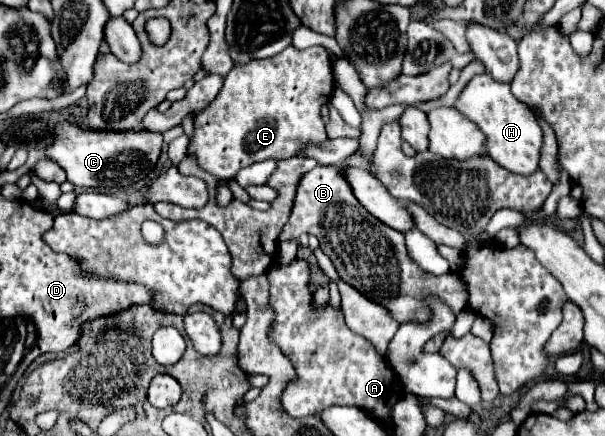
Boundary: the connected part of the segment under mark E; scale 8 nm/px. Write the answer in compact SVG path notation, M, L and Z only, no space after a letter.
M288 47L278 57L254 59L246 65L236 65L226 75L224 87L220 89L218 97L194 117L194 135L190 139L186 157L196 157L198 167L220 181L234 179L240 169L250 167L258 161L292 157L298 153L300 143L304 141L326 141L328 135L322 121L322 107L330 103L332 93L332 65L330 55L324 47L310 47L304 51Z

